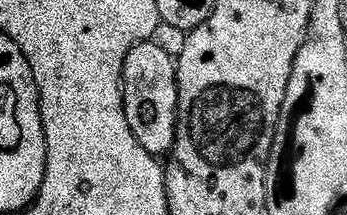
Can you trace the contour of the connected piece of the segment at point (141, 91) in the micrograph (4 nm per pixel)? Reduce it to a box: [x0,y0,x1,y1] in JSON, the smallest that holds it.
[124,39,182,159]

